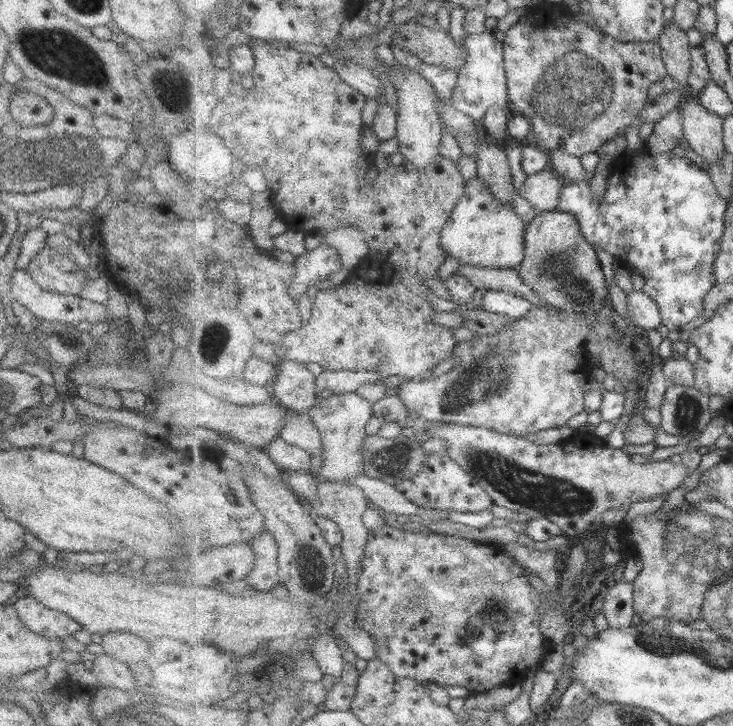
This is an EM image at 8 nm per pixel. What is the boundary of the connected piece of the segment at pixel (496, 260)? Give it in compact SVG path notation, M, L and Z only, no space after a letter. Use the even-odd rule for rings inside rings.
M478 176L468 180L465 196L459 200L442 230L442 247L461 264L490 269L519 268L526 258L527 223L515 213L511 203L494 198L488 184Z

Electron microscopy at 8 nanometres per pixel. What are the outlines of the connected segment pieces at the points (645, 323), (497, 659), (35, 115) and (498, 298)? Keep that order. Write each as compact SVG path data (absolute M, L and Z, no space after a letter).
M644 290L628 293L628 299L628 311L632 323L648 331L661 326L659 305Z
M386 523L370 531L365 556L359 571L358 594L362 605L358 612L357 623L375 639L376 656L381 659L397 676L418 680L419 682L435 682L441 687L461 686L471 694L486 693L494 688L511 687L524 684L530 668L541 668L552 647L541 630L542 619L539 617L541 594L531 586L523 568L510 555L499 547L491 546L485 541L471 540L455 535L444 535L427 531L404 531L391 527Z
M16 90L11 94L9 106L7 106L14 122L21 127L35 127L51 120L53 111L49 103L31 93L29 90Z
M497 289L486 291L482 306L489 312L510 316L511 319L525 317L533 307L530 300Z

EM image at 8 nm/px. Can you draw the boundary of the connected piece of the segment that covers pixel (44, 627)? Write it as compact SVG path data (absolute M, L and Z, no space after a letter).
M32 596L18 598L12 605L24 626L43 638L62 639L77 634L81 629L81 625L64 612L49 610Z

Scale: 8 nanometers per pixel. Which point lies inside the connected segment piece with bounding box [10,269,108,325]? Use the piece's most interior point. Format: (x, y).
(44, 305)

